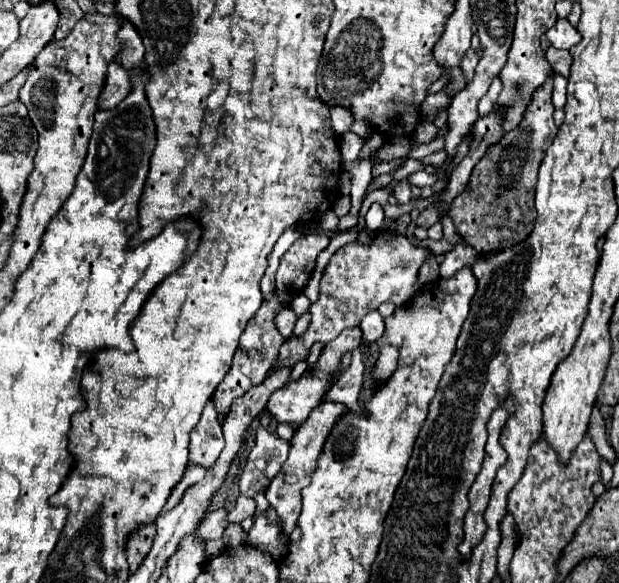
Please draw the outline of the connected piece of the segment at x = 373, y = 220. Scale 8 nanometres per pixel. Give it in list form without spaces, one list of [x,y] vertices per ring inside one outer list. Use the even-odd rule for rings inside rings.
[[[372,204],[368,214],[366,214],[366,228],[368,230],[378,230],[382,226],[382,220],[384,220],[384,208],[380,204]]]

